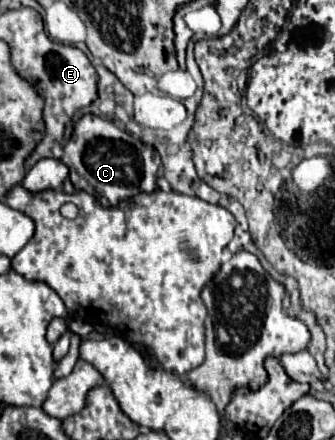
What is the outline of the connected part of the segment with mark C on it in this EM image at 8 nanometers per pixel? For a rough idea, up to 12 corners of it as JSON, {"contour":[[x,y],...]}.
{"contour":[[94,114],[62,162],[106,208],[158,190],[156,148]]}

